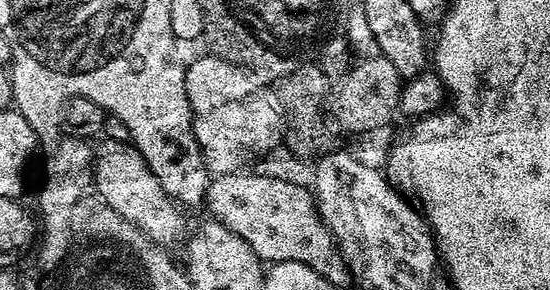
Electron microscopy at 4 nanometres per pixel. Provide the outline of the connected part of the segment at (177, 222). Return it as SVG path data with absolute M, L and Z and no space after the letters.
M104 138L102 142L97 147L93 164L93 187L95 191L99 190L98 198L117 213L121 213L125 221L144 231L154 243L166 249L173 248L179 238L184 238L180 208L167 196L165 189L161 189L161 181L153 177L149 165L134 145L109 138Z

